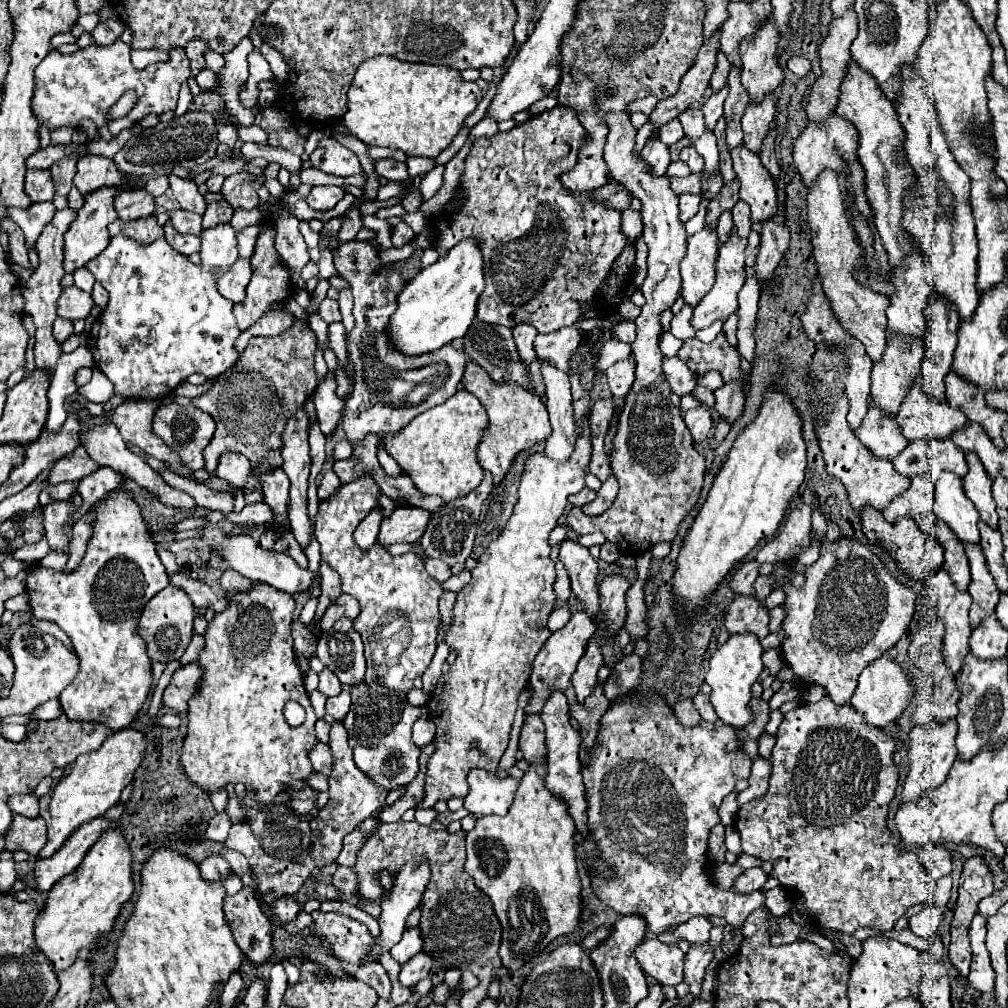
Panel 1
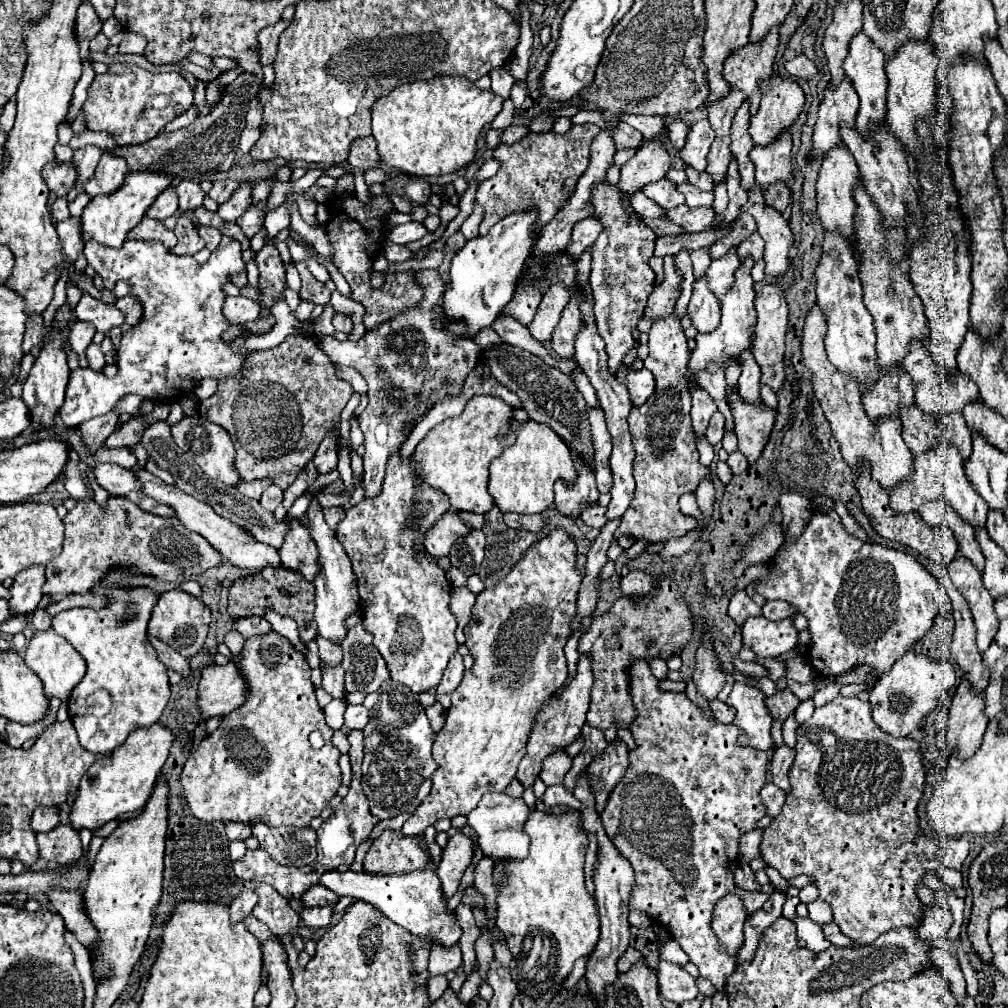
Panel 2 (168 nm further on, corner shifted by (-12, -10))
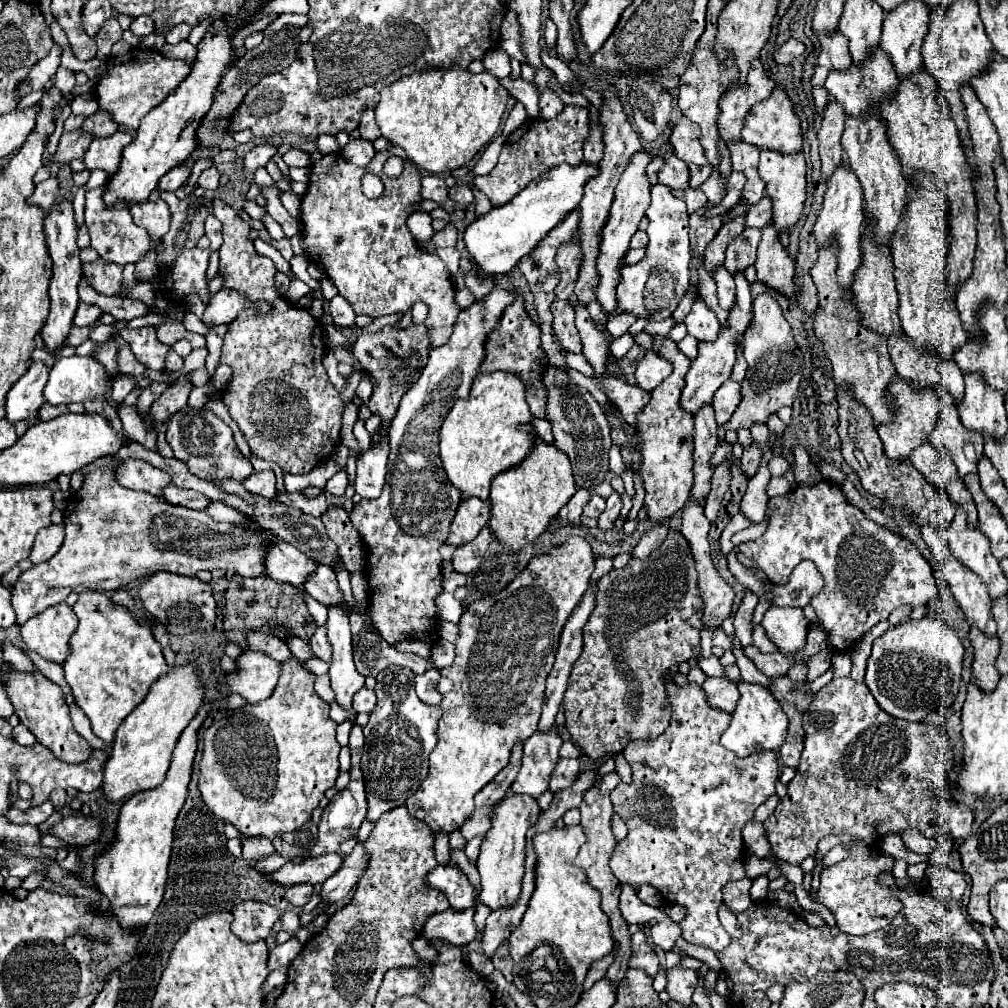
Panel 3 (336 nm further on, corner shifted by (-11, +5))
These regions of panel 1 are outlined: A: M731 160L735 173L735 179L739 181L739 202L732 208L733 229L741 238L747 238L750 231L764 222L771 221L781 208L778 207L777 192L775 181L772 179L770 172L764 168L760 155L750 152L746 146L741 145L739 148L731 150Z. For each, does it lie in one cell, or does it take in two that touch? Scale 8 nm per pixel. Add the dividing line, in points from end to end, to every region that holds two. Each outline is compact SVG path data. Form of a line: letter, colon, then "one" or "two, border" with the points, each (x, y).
A: two, border (739, 201), (742, 201), (748, 207), (749, 218), (755, 224)

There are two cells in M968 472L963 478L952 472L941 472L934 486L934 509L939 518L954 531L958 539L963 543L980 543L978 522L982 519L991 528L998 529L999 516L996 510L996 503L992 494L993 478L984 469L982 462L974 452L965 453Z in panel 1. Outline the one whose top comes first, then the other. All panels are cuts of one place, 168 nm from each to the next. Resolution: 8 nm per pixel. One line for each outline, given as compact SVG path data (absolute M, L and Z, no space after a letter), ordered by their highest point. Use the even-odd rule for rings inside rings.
M965 453L965 459L968 464L968 472L961 478L964 493L978 510L982 521L988 523L991 528L998 529L999 516L992 494L993 478L984 469L976 453Z
M941 472L934 486L934 509L939 518L954 531L963 543L980 543L980 515L964 493L963 482L957 474Z

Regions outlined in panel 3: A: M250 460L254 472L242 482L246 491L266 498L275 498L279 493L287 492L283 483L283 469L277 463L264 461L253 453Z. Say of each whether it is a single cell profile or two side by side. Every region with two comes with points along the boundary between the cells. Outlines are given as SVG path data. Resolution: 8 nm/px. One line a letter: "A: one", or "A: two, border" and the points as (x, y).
A: two, border (254, 472), (270, 469), (274, 473), (276, 491), (278, 493)

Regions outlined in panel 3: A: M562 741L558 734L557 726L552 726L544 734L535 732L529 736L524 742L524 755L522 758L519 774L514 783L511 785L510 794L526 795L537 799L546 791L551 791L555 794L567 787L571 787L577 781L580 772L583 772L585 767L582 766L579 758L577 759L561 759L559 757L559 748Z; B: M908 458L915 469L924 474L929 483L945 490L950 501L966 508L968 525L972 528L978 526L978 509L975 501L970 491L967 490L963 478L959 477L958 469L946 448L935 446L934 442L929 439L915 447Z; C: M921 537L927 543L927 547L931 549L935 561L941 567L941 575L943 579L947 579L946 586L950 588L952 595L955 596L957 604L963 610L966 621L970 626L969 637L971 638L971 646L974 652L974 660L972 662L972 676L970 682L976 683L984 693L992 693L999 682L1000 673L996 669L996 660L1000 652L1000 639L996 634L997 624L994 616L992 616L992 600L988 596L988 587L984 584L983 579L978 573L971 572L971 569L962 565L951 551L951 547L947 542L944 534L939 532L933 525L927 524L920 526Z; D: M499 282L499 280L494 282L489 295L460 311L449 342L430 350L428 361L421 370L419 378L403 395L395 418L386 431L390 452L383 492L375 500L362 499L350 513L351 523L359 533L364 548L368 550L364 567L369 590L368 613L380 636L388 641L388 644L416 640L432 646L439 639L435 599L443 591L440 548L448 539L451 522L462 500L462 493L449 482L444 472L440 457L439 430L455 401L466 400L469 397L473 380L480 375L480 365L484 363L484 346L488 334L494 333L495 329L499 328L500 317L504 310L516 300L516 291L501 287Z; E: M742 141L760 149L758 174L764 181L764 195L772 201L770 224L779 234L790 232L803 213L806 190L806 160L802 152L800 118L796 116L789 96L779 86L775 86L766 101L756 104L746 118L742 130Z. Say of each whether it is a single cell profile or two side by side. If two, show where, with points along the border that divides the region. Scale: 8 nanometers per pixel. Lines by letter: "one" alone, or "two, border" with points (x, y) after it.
A: two, border (559, 757), (555, 762), (555, 767), (549, 780), (549, 789)
B: one
C: two, border (970, 628), (976, 627), (988, 635), (995, 634)
D: one
E: two, border (760, 150), (770, 149), (783, 153), (801, 152)

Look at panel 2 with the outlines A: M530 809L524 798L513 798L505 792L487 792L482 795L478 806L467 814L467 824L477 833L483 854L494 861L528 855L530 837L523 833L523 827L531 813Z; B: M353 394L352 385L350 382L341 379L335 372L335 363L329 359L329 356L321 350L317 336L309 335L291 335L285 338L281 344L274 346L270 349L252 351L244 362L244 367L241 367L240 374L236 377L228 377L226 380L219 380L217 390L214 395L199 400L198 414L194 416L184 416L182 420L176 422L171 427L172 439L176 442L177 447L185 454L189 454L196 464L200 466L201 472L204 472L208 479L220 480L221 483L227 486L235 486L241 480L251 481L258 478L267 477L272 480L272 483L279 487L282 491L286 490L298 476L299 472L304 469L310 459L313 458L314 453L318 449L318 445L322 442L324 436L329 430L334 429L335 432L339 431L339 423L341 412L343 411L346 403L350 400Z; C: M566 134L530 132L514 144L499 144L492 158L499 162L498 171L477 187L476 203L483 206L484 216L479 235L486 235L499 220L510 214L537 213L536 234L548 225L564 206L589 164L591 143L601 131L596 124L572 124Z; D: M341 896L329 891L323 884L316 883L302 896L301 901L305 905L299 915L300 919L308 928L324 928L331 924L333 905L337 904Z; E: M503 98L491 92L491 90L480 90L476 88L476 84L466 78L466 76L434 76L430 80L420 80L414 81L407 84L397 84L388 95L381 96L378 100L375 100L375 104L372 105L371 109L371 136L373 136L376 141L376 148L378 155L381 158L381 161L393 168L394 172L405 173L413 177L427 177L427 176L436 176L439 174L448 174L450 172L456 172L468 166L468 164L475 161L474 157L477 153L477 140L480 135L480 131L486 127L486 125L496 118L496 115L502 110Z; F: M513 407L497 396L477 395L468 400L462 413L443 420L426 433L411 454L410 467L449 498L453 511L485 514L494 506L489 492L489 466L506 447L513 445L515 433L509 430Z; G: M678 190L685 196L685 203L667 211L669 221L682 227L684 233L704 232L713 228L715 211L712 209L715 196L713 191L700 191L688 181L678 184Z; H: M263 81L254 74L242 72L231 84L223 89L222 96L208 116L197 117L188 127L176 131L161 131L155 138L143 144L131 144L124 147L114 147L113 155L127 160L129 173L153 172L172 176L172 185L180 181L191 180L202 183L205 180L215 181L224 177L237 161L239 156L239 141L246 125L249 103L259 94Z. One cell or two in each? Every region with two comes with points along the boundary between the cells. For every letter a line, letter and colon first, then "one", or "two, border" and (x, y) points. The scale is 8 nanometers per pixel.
A: one
B: two, border (197, 414), (217, 423), (227, 433), (235, 449), (233, 468), (241, 479)
C: one
D: two, border (332, 905), (321, 904), (319, 906), (305, 907)
E: one
F: one
G: two, border (685, 203), (691, 206), (711, 206)
H: one

